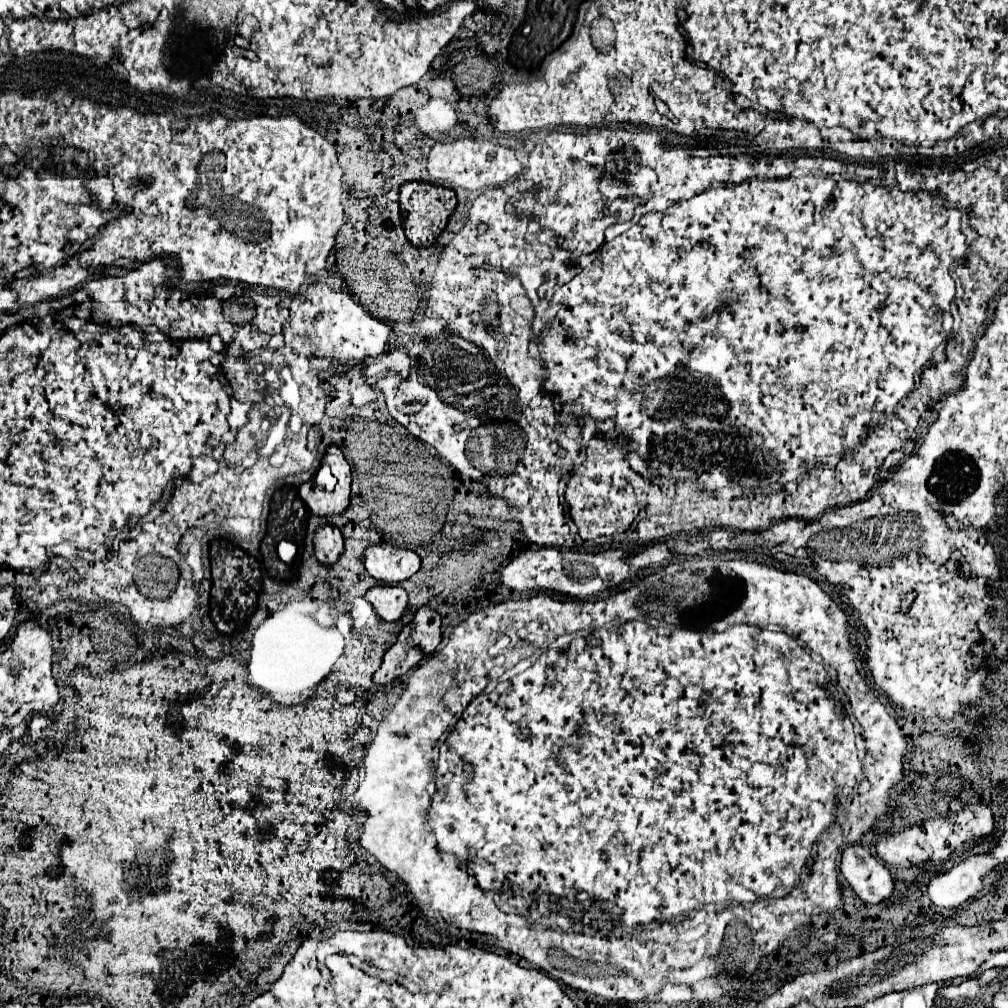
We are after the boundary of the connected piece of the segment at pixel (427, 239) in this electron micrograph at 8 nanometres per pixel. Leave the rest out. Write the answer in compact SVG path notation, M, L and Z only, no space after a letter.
M406 182L400 186L400 216L406 238L416 246L432 246L438 234L446 228L450 214L456 208L456 194L444 186L436 186L430 182Z

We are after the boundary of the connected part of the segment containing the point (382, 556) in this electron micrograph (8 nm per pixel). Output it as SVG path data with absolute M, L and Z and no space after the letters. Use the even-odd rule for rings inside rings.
M380 542L364 550L364 568L378 582L398 584L420 570L420 556L414 550Z

